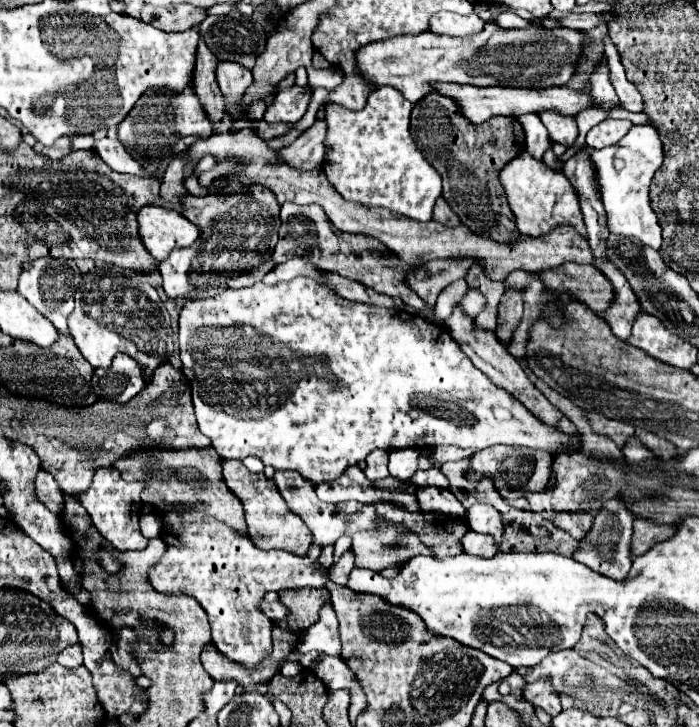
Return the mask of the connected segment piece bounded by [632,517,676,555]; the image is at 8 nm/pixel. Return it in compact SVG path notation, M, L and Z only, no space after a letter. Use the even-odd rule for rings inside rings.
M648 519L634 521L634 537L632 537L632 555L640 555L650 549L658 541L666 541L676 533L676 525L658 525Z

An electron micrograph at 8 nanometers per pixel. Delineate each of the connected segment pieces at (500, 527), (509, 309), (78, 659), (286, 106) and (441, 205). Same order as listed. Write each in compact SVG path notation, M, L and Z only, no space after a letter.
M476 503L468 509L468 525L472 531L478 533L490 533L494 537L494 545L498 549L500 539L504 535L504 523L502 523L502 513L494 509L492 505L486 503Z
M506 289L506 293L498 303L498 327L494 333L504 345L508 345L512 333L520 323L522 305L524 305L524 289Z
M66 647L58 659L56 659L60 665L68 667L68 669L74 669L78 665L82 665L82 649L80 647Z
M294 85L290 89L278 91L276 99L270 105L270 109L266 111L264 119L268 123L272 123L272 121L290 121L290 123L296 123L296 121L300 121L304 117L310 99L312 99L312 89L310 87Z
M440 197L436 201L436 207L434 207L434 221L442 223L442 225L448 225L448 227L454 227L454 225L460 225L458 221L458 215L450 209L450 205Z

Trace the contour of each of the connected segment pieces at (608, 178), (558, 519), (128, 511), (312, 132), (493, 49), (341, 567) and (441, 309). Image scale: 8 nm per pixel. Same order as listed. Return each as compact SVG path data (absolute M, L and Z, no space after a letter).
M634 125L622 139L622 143L604 147L600 151L592 151L592 161L600 175L602 199L606 213L610 217L610 231L618 235L638 237L642 243L658 251L662 247L662 227L648 199L650 181L658 171L658 167L662 165L664 157L658 129L650 125Z
M559 512L556 513L553 523L561 529L566 529L568 533L572 533L574 539L582 539L582 535L586 535L586 531L591 529L593 517L587 512Z
M98 467L98 475L94 475L94 483L88 491L76 495L80 503L84 503L86 511L92 517L94 527L118 549L118 551L130 551L130 549L144 549L148 545L148 539L140 533L140 515L142 515L142 501L140 493L146 487L144 481L126 483L120 477L120 471L114 467Z
M316 119L310 129L298 135L298 139L280 151L280 159L298 169L314 169L324 161L326 147L326 119Z
M488 21L480 35L450 37L432 31L368 43L356 55L362 77L374 85L392 85L410 103L434 91L434 83L502 85L502 87L556 87L566 85L584 55L588 35L578 29L502 29Z
M348 551L346 555L342 555L342 559L330 567L330 579L334 583L340 583L340 585L346 585L348 583L348 577L350 577L350 571L354 569L354 555Z
M466 279L448 285L440 292L436 306L434 308L434 320L436 323L444 323L453 311L454 306L466 294L468 285Z

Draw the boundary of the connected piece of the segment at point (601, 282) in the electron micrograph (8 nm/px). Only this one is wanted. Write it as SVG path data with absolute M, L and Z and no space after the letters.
M564 263L542 271L542 283L546 287L558 287L558 291L578 291L578 301L586 303L596 313L604 313L616 297L606 275L594 265Z

